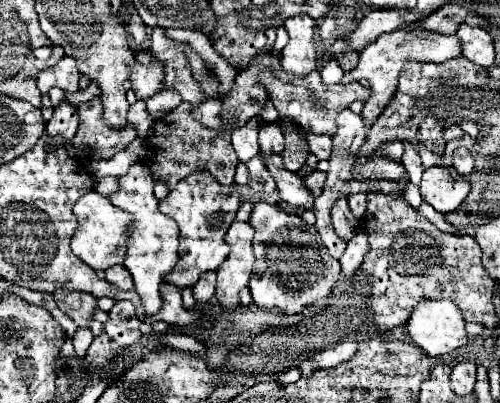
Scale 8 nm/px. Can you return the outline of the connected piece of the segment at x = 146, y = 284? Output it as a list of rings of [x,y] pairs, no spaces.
[[[134,163],[124,177],[118,181],[118,191],[110,195],[110,203],[128,211],[132,215],[132,221],[128,225],[130,241],[126,245],[126,259],[124,267],[134,277],[136,291],[144,303],[146,313],[156,313],[162,305],[160,297],[160,285],[162,285],[162,273],[168,273],[174,267],[174,261],[178,259],[178,231],[174,229],[174,221],[158,211],[158,199],[152,193],[154,179],[150,175],[150,169],[144,163]]]

